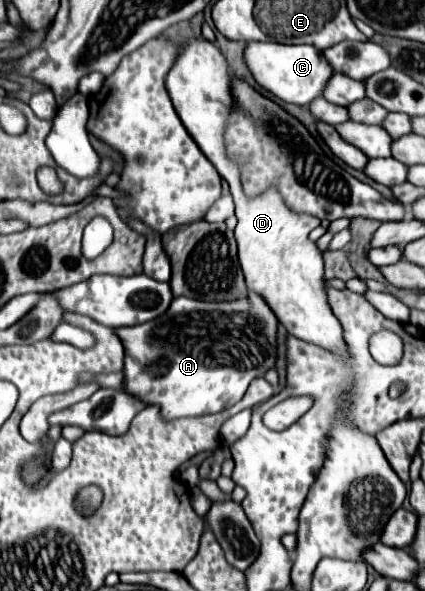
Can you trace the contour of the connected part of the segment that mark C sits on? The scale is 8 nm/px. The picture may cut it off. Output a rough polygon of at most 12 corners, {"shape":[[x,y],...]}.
{"shape":[[251,41],[253,79],[309,105],[333,73],[313,45]]}

